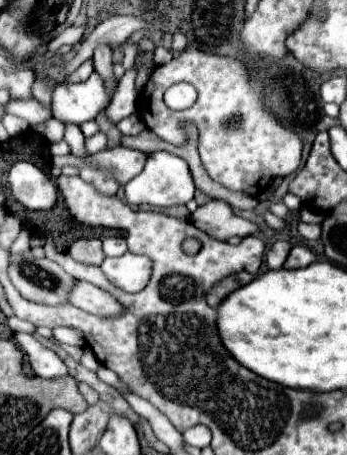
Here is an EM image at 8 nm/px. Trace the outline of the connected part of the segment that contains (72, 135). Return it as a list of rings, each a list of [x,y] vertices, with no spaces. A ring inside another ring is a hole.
[[[65,125],[65,135],[63,135],[63,141],[67,141],[69,143],[69,147],[71,147],[71,153],[73,155],[77,155],[77,157],[81,157],[81,155],[85,155],[85,149],[83,149],[83,133],[81,133],[81,129],[77,127],[77,125]]]

